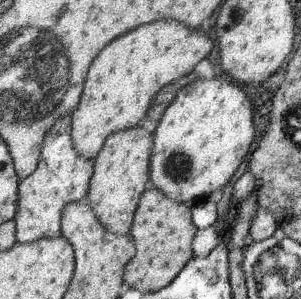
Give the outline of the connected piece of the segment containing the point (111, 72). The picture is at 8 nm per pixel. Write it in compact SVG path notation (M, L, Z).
M169 20L141 26L121 36L121 40L115 40L97 58L97 64L93 64L89 84L86 84L87 92L73 114L74 140L80 153L95 161L113 133L138 126L159 88L191 73L197 62L207 58L211 50L213 42L205 34L191 32L187 26Z

